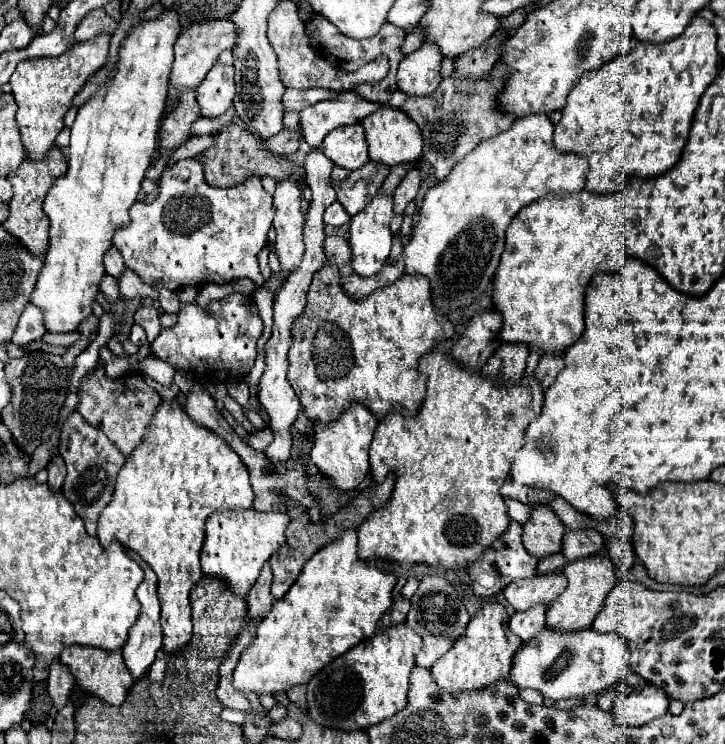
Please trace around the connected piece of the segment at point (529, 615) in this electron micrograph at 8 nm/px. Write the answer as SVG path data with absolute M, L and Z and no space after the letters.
M529 608L529 612L515 612L509 620L509 630L523 642L535 640L545 628L545 610L547 608Z

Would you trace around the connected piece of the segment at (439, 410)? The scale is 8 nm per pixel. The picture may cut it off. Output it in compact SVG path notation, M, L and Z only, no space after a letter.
M437 350L425 354L419 360L419 374L427 376L427 394L423 400L423 406L419 410L417 416L403 416L399 410L387 414L373 436L371 442L371 452L369 452L369 470L375 482L383 482L389 472L395 474L395 488L393 494L389 498L389 504L385 504L385 508L373 512L373 516L369 516L369 520L365 520L365 524L361 524L361 528L357 528L357 538L359 538L359 546L357 546L357 556L361 560L389 560L389 562L397 562L397 564L429 564L429 566L441 566L445 570L467 570L471 564L481 560L481 554L485 552L485 548L489 544L493 544L509 526L509 518L507 518L507 506L505 500L499 494L501 484L507 480L509 476L509 464L513 460L513 454L523 446L523 436L525 436L525 428L535 420L535 416L541 414L543 410L543 400L545 400L545 392L536 379L525 378L525 382L518 384L497 384L489 378L483 378L481 374L473 374L473 372L465 372L459 364L453 364L453 360L449 360L447 354L441 354Z

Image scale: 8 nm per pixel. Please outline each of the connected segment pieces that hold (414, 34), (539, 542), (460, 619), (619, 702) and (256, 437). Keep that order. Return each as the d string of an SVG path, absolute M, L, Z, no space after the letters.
M415 28L410 34L406 36L404 43L401 46L401 52L404 55L409 55L417 50L423 43L423 32L420 28Z
M549 506L533 508L531 520L523 526L523 544L525 550L535 558L545 558L561 552L565 526L557 520L555 512Z
M437 576L423 578L411 600L411 610L407 614L409 628L413 628L413 632L417 632L423 640L423 648L415 658L415 664L419 668L431 668L441 656L445 656L445 652L455 644L455 640L459 640L465 634L467 622L469 614L455 588L447 580Z
M639 684L631 694L618 694L613 704L613 716L621 726L643 726L653 718L667 714L669 698L657 692L651 684Z
M271 428L257 430L257 432L253 432L253 434L247 436L247 444L251 448L255 448L255 450L265 450L269 446L269 442L271 442L271 434L273 434Z

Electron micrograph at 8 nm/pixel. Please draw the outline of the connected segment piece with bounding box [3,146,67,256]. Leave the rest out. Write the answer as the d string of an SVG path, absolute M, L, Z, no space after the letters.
M55 146L49 150L47 160L43 162L31 162L25 160L15 172L9 174L9 182L13 186L13 198L9 202L9 210L11 216L7 218L7 222L3 222L3 228L7 232L11 232L25 248L29 248L29 252L33 256L41 256L47 250L47 240L49 240L49 222L45 222L45 212L43 212L43 200L47 190L51 188L53 180L61 178L67 172L67 158L63 156L63 152Z

